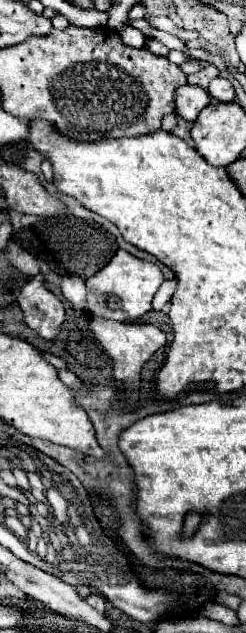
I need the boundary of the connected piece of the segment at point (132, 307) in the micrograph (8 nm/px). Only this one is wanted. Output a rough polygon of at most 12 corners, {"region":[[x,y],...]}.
{"region":[[118,251],[86,279],[98,317],[130,321],[152,309],[162,269]]}

